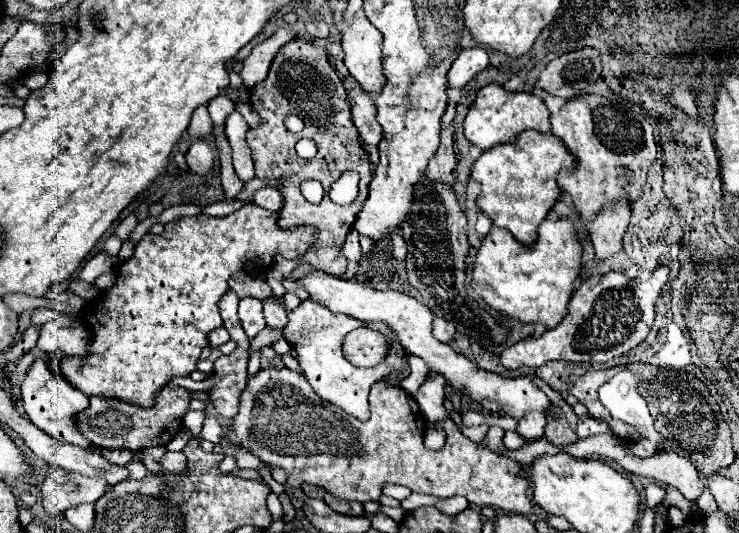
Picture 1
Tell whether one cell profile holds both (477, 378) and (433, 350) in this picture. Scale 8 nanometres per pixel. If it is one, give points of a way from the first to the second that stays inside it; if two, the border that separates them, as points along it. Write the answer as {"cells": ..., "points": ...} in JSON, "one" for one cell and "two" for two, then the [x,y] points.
{"cells":"one","points":[[446,355]]}

